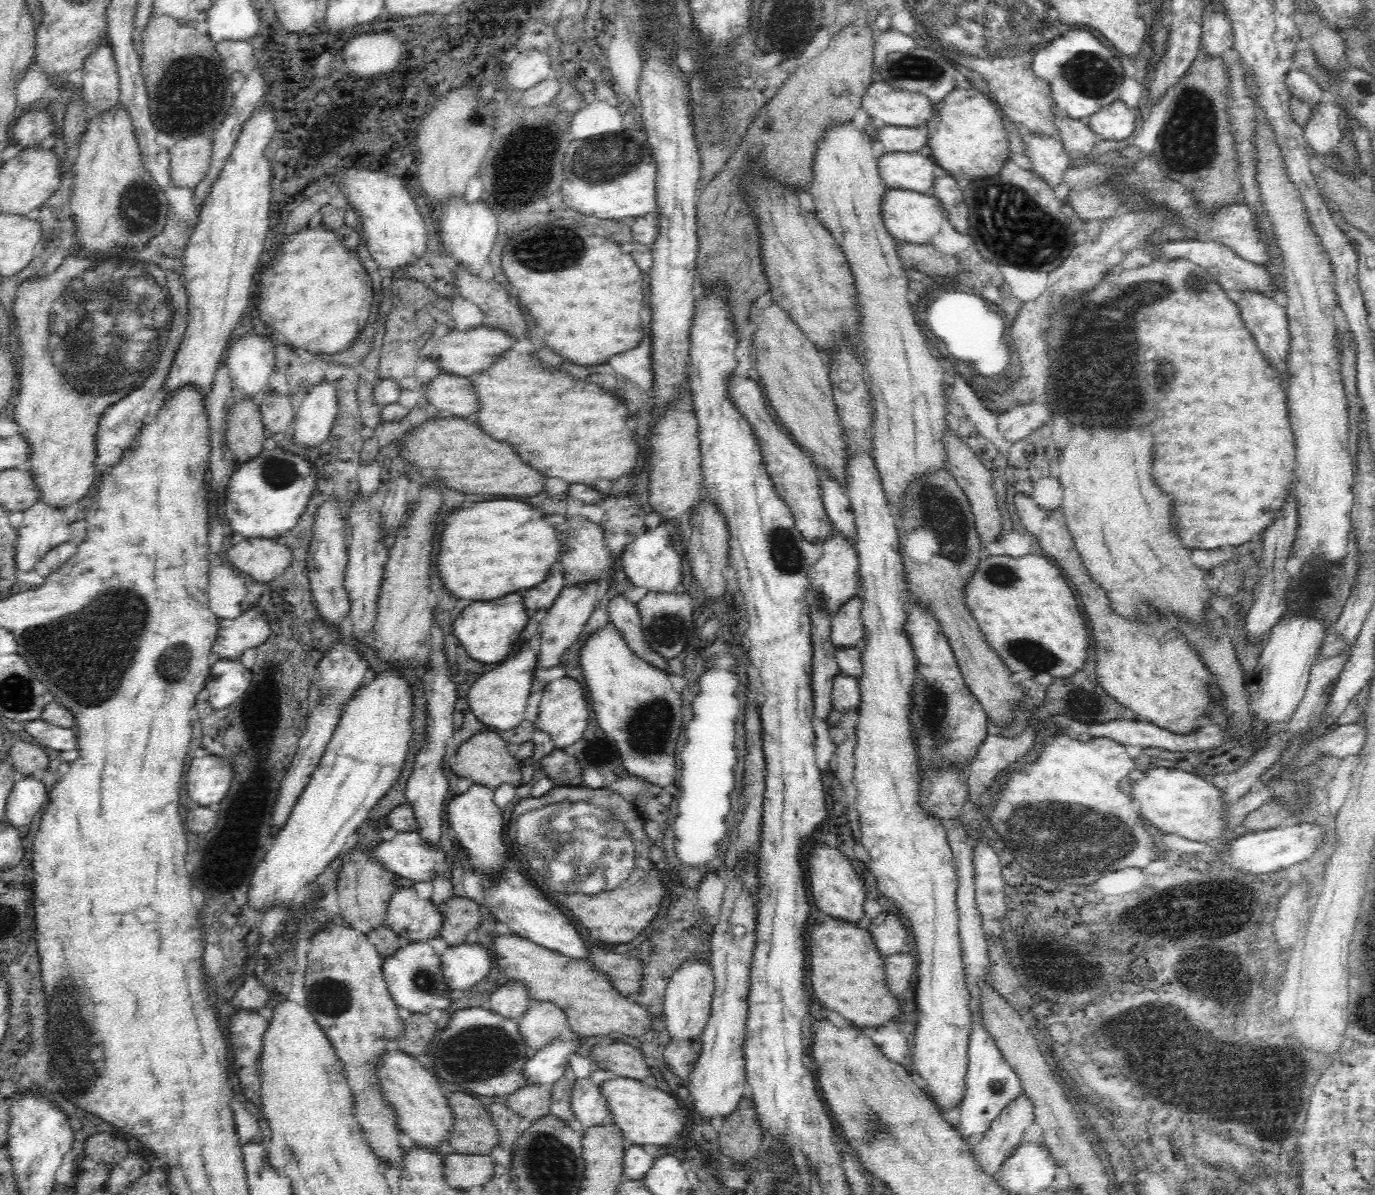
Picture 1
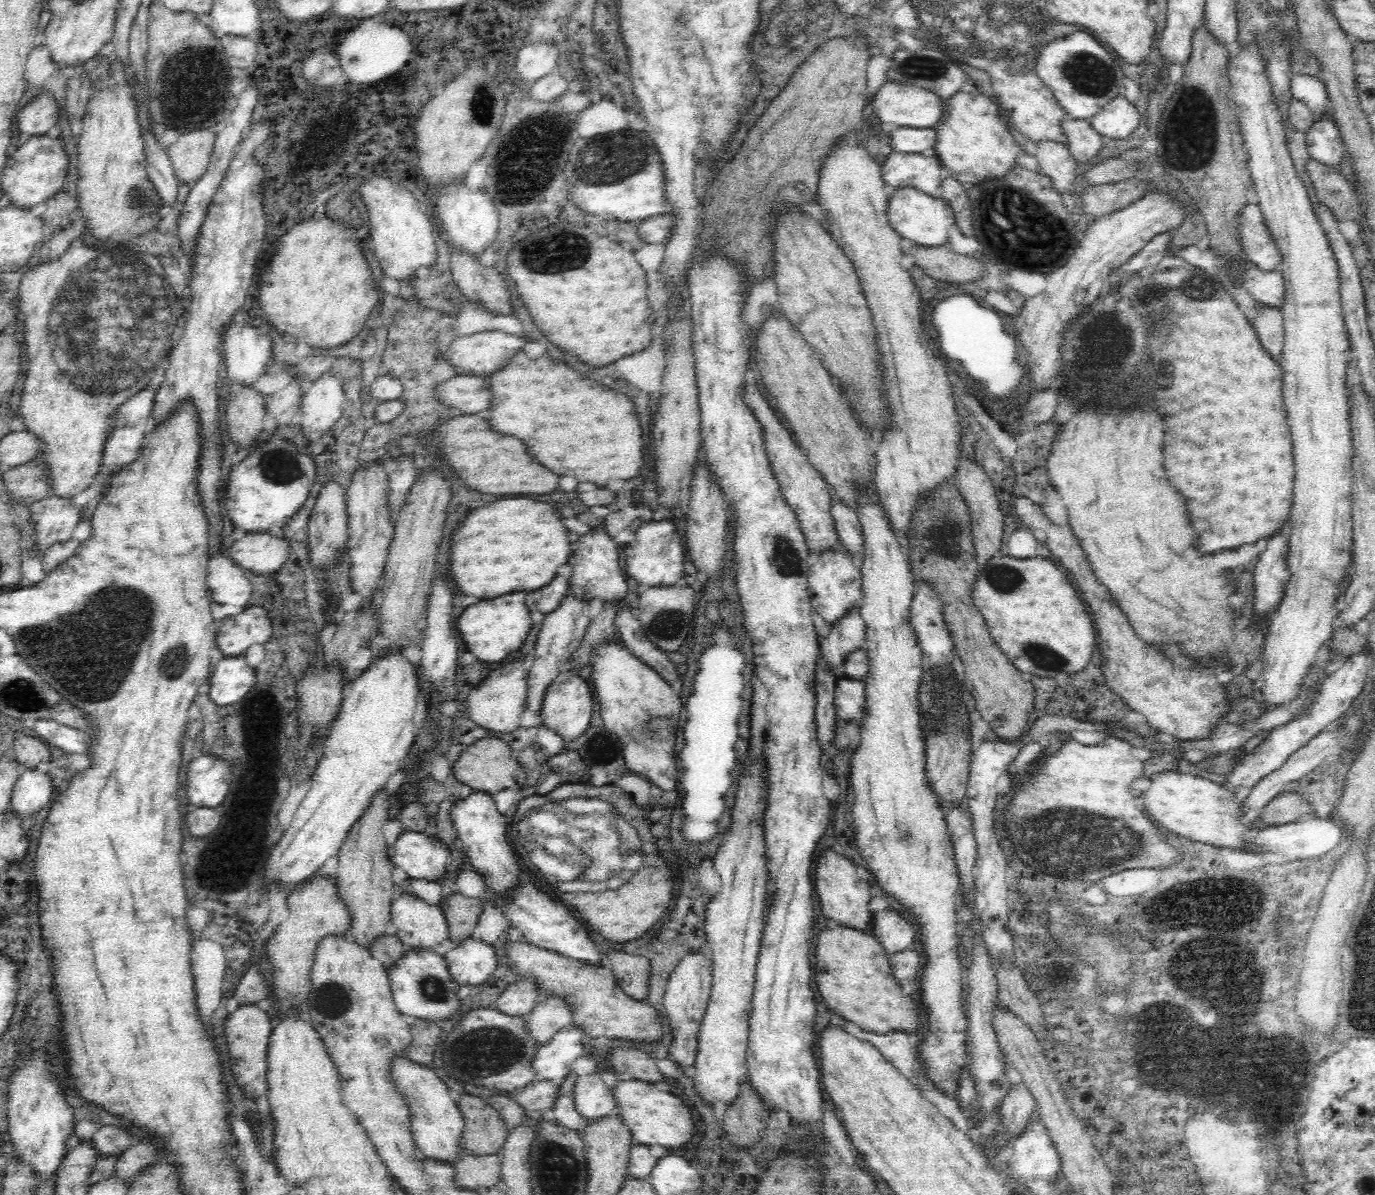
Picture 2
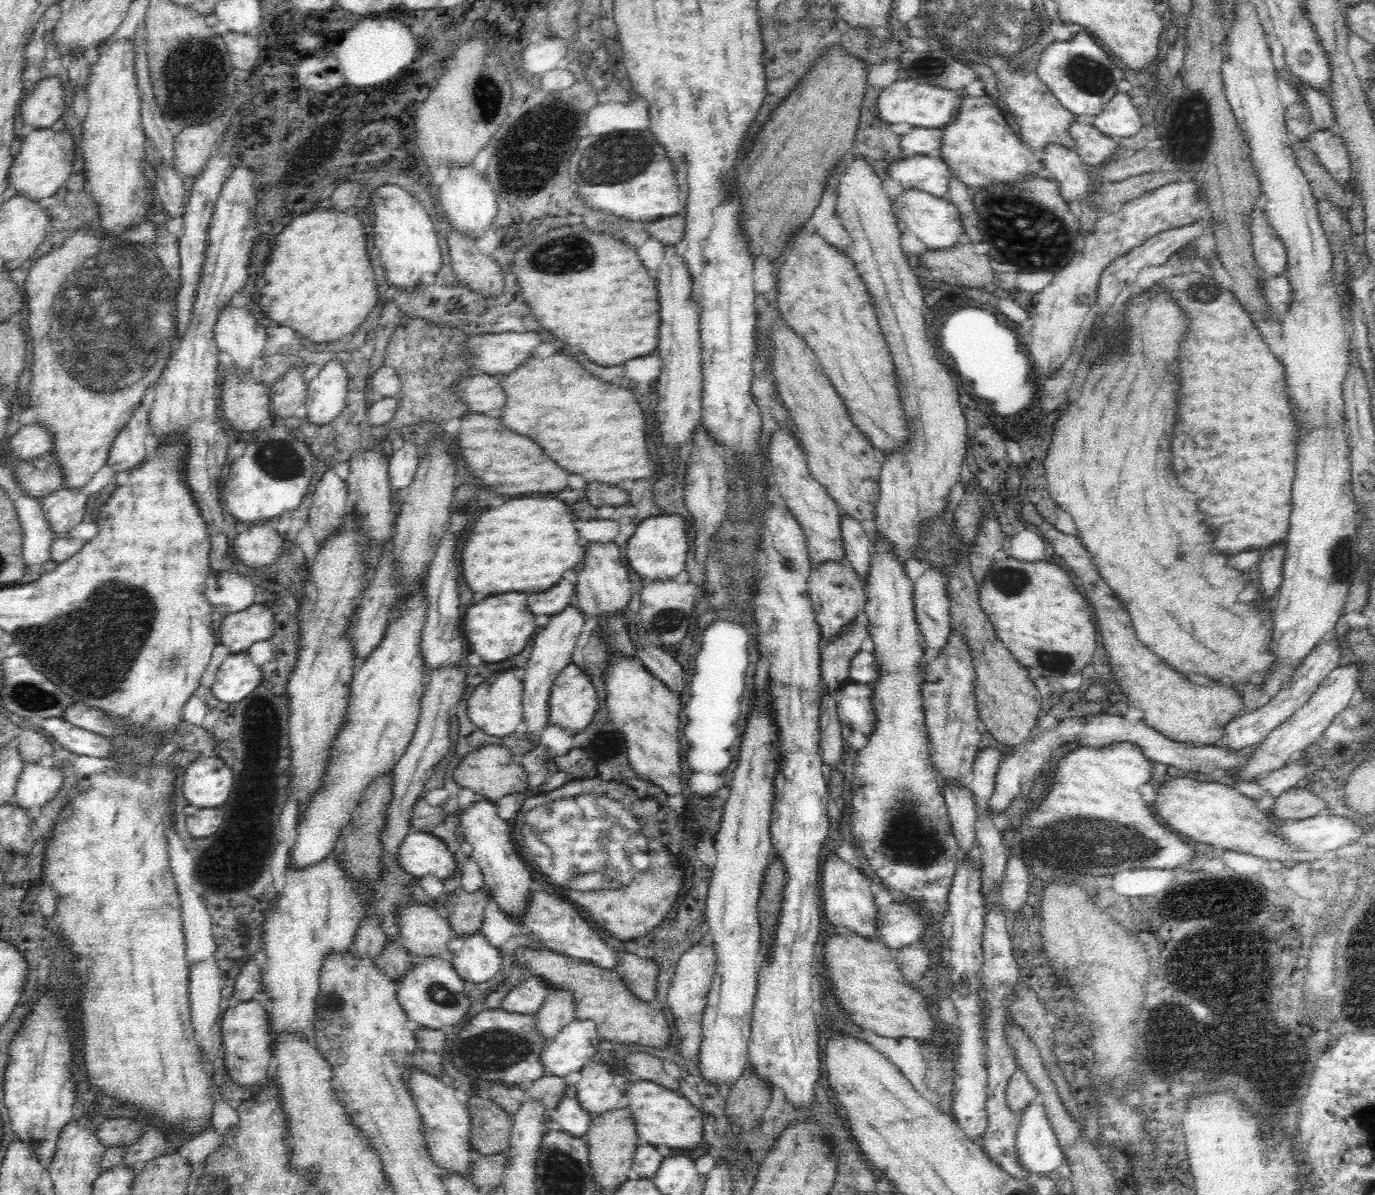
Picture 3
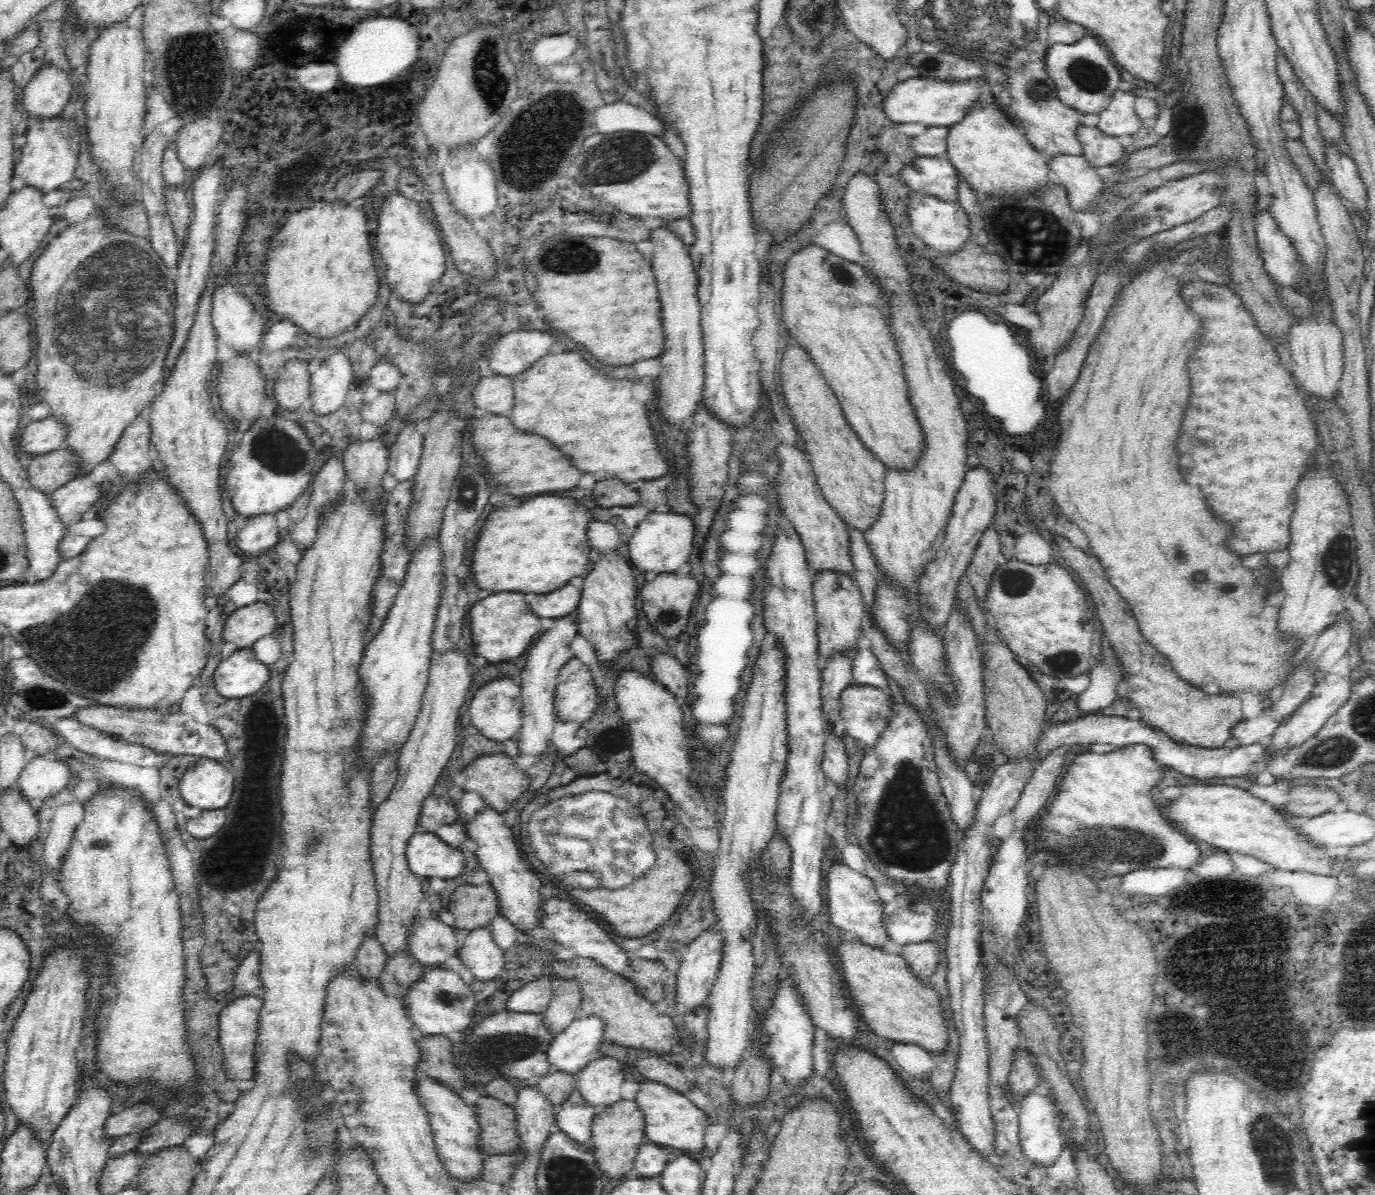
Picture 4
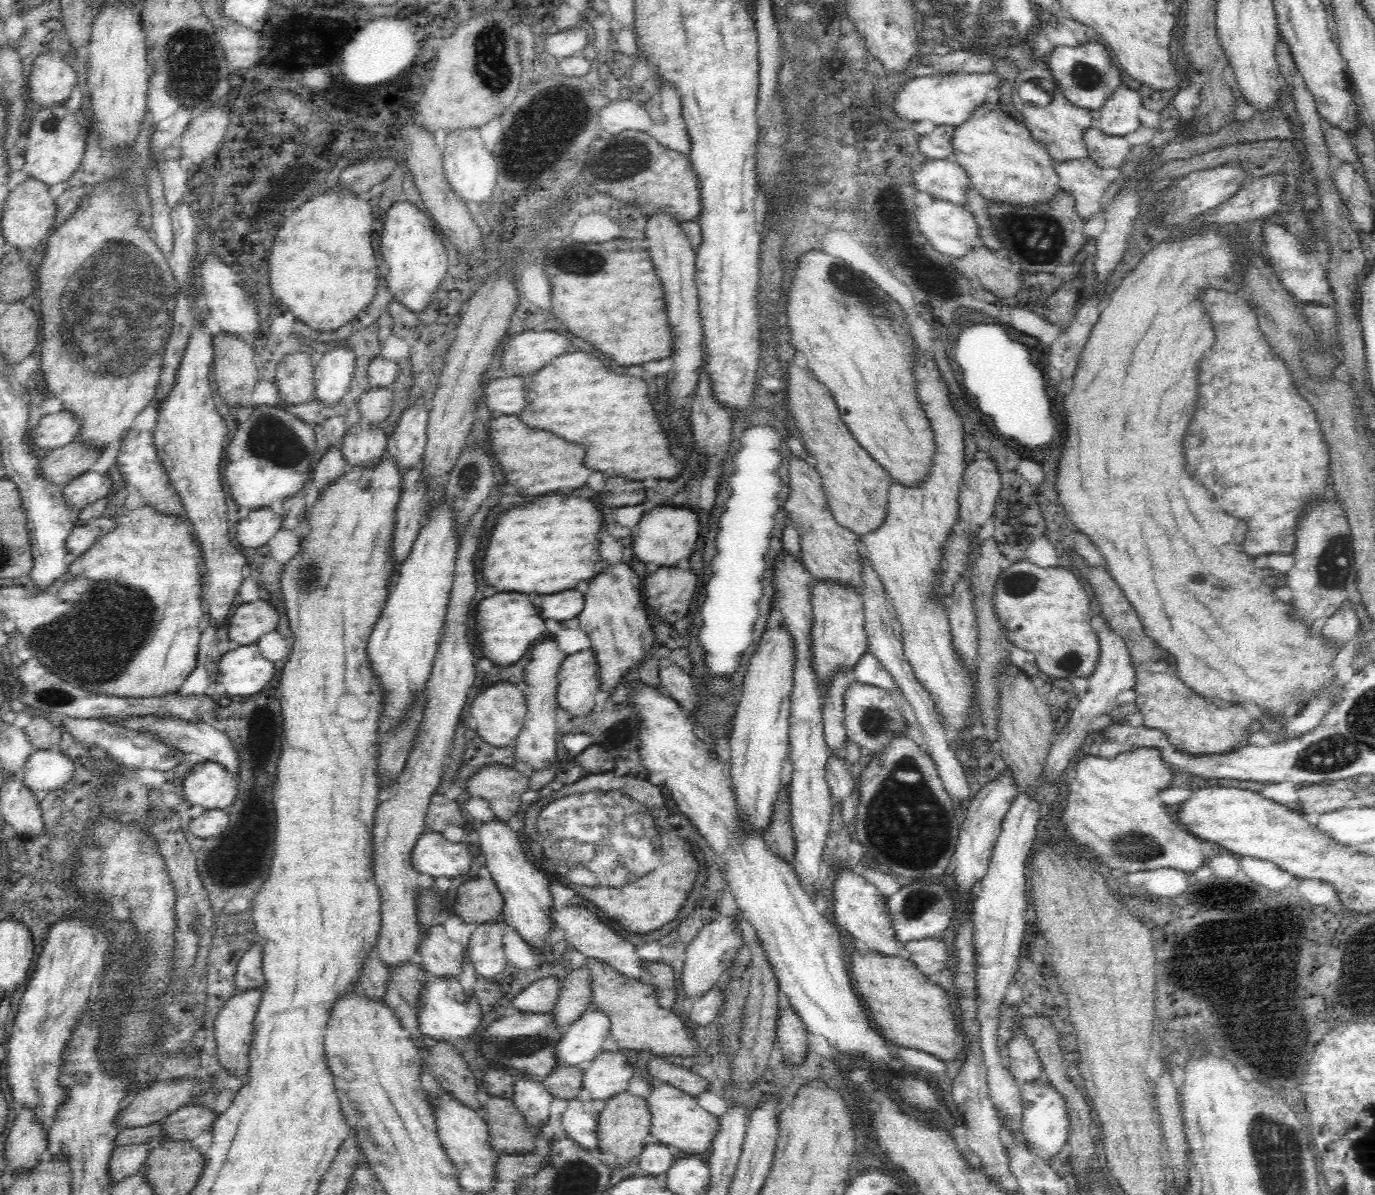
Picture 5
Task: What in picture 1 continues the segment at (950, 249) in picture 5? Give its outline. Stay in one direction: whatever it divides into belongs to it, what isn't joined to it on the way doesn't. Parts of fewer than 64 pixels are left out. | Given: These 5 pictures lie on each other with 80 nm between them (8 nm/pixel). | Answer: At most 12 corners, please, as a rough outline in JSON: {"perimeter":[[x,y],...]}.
{"perimeter":[[887,189],[880,208],[890,236],[930,242],[946,212],[934,196]]}

